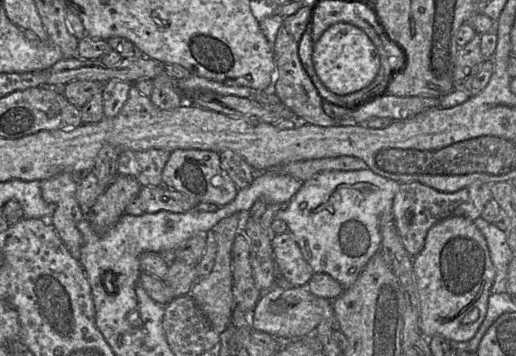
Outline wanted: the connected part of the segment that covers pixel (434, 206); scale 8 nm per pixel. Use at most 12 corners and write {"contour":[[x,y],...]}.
{"contour":[[400,184],[392,213],[408,254],[429,229],[454,216],[480,217],[491,184],[446,193]]}

